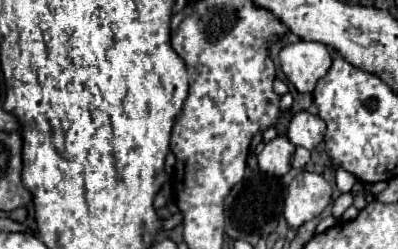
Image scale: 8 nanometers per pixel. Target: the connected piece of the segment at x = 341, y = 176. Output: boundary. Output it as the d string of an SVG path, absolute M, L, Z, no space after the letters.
M336 167L336 185L338 185L340 191L344 191L344 193L350 191L352 185L354 185L354 181L356 181L356 177L352 173L348 173L342 167Z

